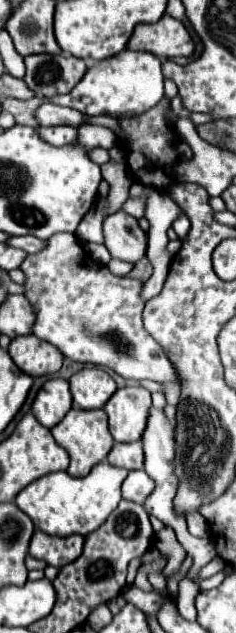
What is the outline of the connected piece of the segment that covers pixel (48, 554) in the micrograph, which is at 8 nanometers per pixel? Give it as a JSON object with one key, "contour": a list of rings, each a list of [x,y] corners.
{"contour":[[[36,531],[30,541],[30,555],[46,561],[48,565],[64,567],[66,563],[72,563],[82,553],[82,545],[84,545],[82,535],[70,535],[62,539]]]}

